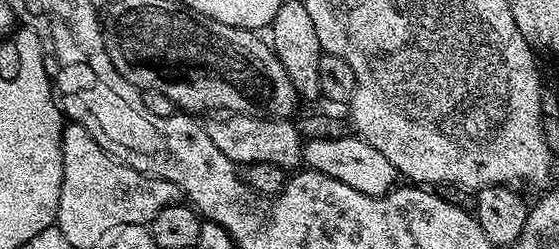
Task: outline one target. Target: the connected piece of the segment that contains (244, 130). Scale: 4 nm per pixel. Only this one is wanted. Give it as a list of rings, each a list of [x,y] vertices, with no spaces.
[[[234,114],[216,115],[216,120],[206,121],[205,127],[213,146],[225,154],[237,166],[246,166],[253,162],[273,162],[285,170],[300,167],[303,158],[303,144],[299,131],[290,119],[272,120],[263,116],[237,116]]]

